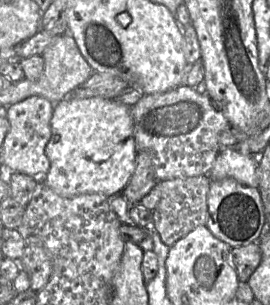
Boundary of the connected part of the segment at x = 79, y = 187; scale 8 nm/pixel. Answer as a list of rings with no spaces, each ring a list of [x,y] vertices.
[[[67,97],[54,104],[51,138],[45,148],[50,170],[44,183],[62,197],[121,194],[136,169],[138,154],[130,108],[102,97]]]

